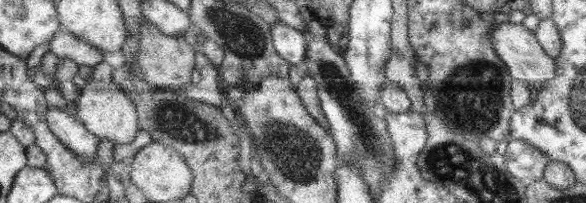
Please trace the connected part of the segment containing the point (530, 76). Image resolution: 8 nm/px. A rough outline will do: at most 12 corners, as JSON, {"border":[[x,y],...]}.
{"border":[[492,22],[492,43],[514,80],[541,91],[556,77],[534,32]]}

